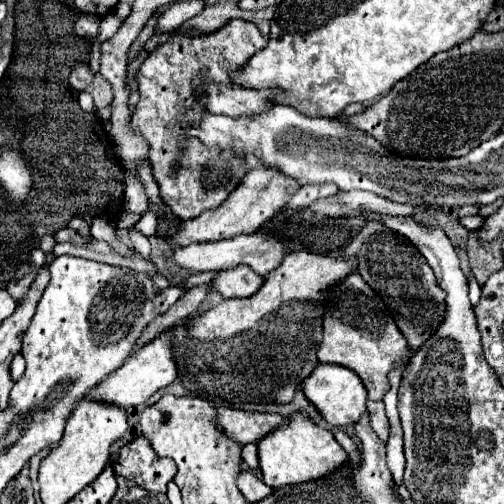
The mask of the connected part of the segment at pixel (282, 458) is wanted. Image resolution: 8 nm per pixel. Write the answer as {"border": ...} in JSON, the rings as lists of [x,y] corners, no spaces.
{"border":[[[304,414],[290,416],[290,420],[282,428],[260,440],[258,458],[260,458],[262,480],[272,488],[326,478],[328,474],[336,472],[340,466],[348,462],[348,454],[340,448],[336,438],[328,430],[322,430],[316,424],[312,424],[312,420]]]}

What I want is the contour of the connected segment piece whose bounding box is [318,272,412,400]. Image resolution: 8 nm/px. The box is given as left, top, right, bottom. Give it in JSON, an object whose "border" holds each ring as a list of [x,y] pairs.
{"border":[[[354,272],[352,276],[348,276],[346,280],[342,280],[330,294],[328,294],[328,304],[326,304],[326,312],[324,312],[324,340],[318,348],[318,360],[322,364],[338,364],[344,368],[354,370],[364,388],[368,390],[368,398],[370,400],[382,400],[384,394],[390,390],[390,382],[388,382],[388,374],[396,364],[408,364],[412,352],[408,348],[406,338],[400,334],[394,318],[390,316],[388,308],[384,306],[382,298],[358,276],[358,272]]]}

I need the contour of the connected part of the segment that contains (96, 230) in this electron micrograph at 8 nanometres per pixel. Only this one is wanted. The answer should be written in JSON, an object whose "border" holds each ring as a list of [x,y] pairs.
{"border":[[[94,218],[90,232],[92,232],[92,236],[96,236],[96,238],[104,240],[106,244],[114,246],[118,252],[126,252],[128,254],[128,246],[116,236],[116,228],[114,228],[112,222],[108,222],[104,218]]]}

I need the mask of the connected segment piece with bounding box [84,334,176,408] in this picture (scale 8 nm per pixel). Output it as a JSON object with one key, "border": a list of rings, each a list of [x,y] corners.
{"border":[[[160,334],[144,348],[132,352],[118,370],[114,370],[110,376],[106,376],[106,380],[90,388],[84,398],[92,402],[118,406],[118,408],[130,408],[130,406],[144,404],[156,390],[172,384],[174,380],[176,380],[176,362],[172,360],[172,344],[168,344],[168,336]]]}

